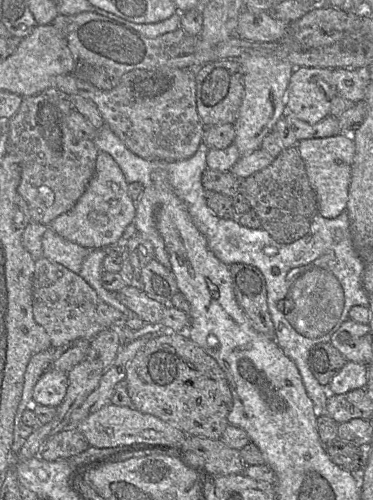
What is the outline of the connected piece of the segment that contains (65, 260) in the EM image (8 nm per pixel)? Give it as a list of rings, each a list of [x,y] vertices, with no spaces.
[[[48,227],[42,236],[43,257],[79,274],[90,249],[69,241]]]

